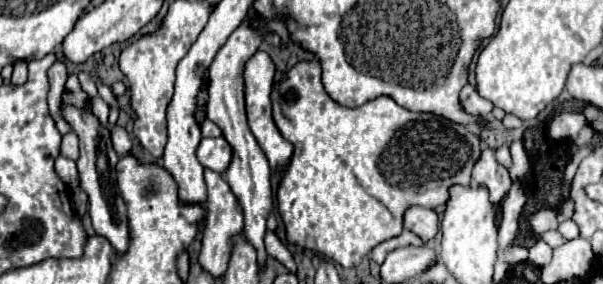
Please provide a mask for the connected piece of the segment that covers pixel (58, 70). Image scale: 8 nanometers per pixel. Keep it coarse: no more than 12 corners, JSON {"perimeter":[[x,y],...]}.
{"perimeter":[[64,62],[48,70],[50,116],[61,135],[72,131],[60,110],[60,94],[68,78]]}

